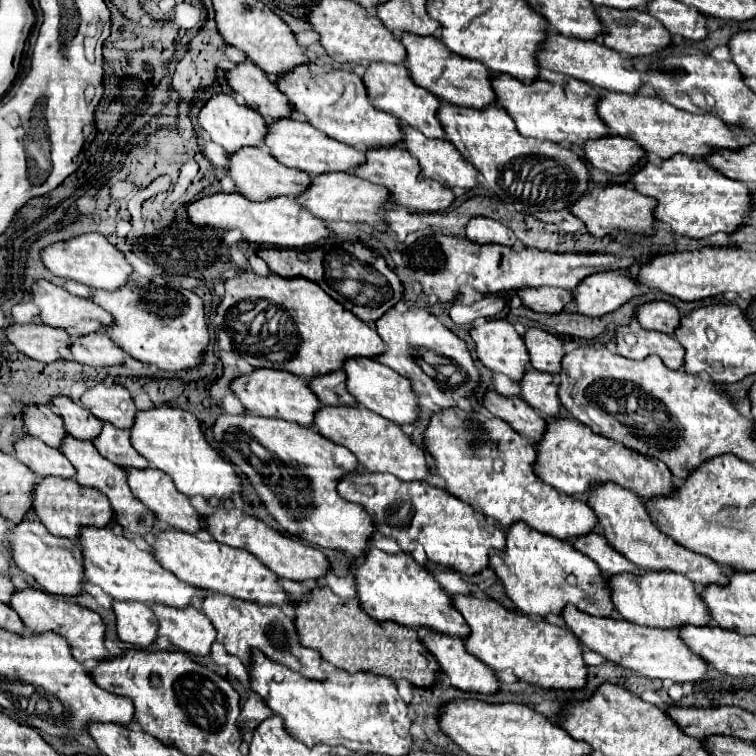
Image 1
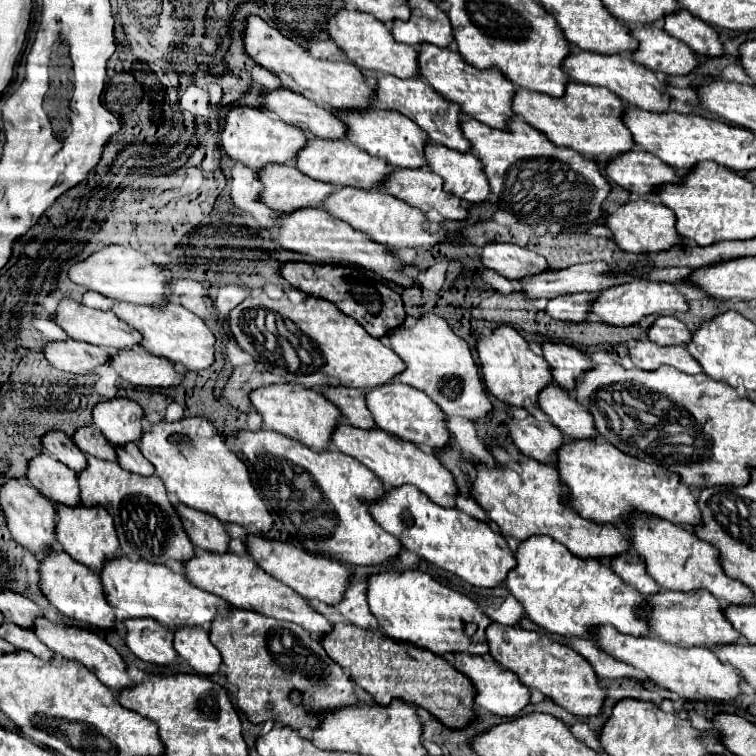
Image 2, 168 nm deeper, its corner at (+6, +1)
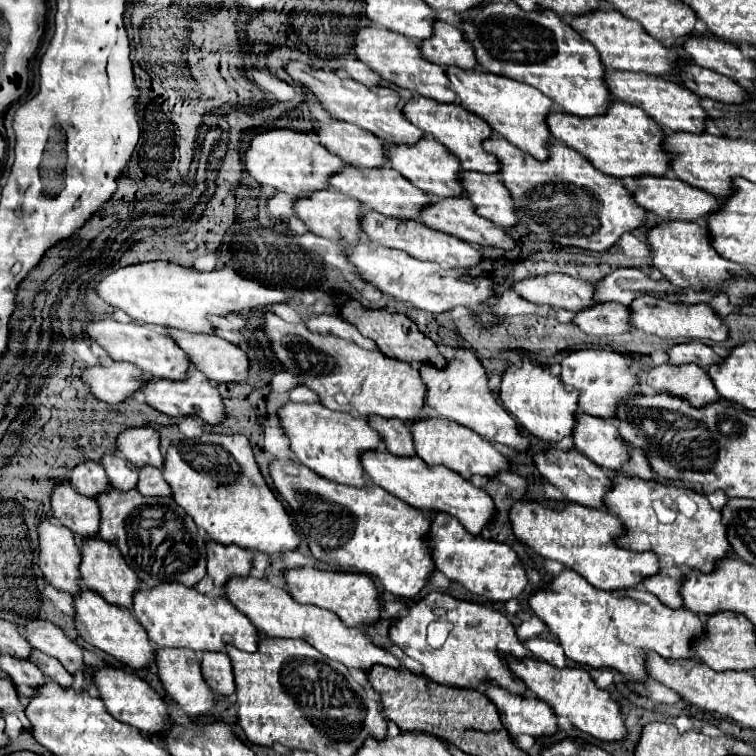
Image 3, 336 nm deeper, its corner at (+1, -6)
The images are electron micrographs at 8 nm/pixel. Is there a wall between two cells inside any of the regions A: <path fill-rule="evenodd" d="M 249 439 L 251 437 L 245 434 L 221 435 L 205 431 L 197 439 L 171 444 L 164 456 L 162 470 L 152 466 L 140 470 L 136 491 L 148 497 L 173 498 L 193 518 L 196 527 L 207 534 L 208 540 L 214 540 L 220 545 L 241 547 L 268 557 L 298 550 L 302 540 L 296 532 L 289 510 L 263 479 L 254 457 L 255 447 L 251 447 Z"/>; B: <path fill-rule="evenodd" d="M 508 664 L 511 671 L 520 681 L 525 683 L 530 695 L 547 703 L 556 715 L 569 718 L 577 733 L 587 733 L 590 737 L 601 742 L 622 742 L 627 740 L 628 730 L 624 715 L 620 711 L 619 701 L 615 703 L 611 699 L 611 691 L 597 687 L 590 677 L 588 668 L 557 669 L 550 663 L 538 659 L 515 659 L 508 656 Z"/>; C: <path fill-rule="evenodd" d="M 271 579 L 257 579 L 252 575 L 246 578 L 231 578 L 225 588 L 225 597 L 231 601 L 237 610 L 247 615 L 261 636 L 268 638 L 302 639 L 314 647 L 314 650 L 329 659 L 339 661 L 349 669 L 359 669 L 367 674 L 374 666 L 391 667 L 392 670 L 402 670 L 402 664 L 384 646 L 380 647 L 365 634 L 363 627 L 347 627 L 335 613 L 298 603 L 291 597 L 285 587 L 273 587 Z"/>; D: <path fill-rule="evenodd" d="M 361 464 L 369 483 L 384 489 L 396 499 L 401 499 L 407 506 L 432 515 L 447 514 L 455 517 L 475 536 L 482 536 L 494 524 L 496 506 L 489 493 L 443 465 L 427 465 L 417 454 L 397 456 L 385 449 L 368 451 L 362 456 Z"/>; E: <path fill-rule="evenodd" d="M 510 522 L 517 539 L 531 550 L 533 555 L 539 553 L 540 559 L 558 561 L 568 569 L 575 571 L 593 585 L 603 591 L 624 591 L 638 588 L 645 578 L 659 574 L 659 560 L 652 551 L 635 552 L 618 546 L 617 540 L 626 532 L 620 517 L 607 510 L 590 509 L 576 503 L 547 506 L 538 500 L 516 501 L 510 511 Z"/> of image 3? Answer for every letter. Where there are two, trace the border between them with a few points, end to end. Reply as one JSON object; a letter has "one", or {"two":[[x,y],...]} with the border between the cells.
{"A":{"two":[[162,470],[162,476],[171,489],[172,497]]},"B":"one","C":"one","D":"one","E":"one"}

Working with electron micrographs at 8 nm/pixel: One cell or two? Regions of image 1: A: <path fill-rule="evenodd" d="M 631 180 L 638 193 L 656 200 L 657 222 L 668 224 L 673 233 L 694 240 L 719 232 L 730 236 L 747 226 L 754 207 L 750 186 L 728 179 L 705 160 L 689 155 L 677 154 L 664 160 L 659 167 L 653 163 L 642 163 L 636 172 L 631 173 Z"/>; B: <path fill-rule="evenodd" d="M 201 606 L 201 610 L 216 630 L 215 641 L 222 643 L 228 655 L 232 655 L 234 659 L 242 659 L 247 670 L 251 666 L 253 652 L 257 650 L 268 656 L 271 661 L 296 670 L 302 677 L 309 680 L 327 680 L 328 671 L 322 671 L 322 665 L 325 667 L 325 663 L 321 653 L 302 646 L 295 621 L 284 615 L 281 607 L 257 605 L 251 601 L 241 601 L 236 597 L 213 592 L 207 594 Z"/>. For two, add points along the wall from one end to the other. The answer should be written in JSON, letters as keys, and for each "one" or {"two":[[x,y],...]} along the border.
{"A":"one","B":"one"}

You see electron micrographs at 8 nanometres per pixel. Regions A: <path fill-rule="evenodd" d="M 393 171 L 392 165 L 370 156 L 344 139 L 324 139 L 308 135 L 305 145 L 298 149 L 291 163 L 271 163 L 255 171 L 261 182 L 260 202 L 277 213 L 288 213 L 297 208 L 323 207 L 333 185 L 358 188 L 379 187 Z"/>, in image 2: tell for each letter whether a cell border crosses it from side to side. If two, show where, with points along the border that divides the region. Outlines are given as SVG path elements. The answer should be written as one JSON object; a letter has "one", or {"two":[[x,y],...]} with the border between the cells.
{"A":{"two":[[292,162],[307,175],[333,184]]}}

